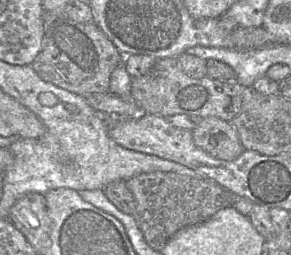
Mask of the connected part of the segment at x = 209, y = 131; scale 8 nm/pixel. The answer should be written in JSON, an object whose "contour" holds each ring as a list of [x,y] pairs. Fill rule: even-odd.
{"contour":[[[217,117],[201,119],[192,136],[196,146],[221,160],[233,161],[244,150],[234,126]]]}

